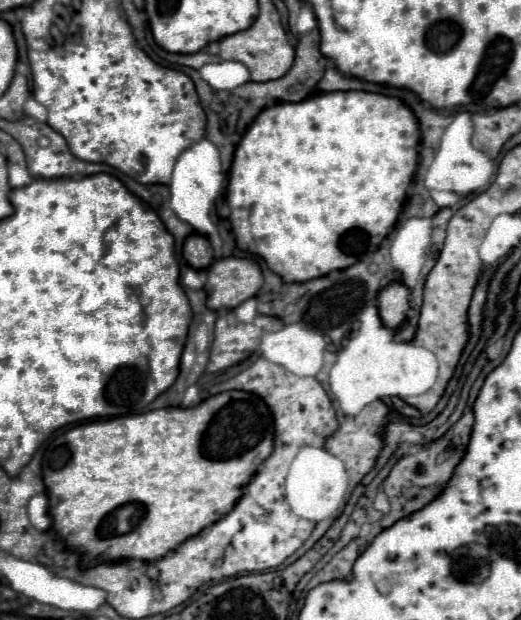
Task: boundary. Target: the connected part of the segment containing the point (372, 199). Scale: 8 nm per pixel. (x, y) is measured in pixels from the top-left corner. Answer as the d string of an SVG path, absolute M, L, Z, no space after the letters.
M348 90L348 92L322 92L302 102L282 102L270 108L264 108L254 124L248 128L246 136L236 148L234 162L230 168L228 180L228 206L230 206L230 222L232 232L236 236L238 248L248 250L252 254L260 254L268 268L284 278L284 282L306 282L312 278L320 278L332 270L348 268L360 262L368 252L374 252L382 240L390 234L394 224L398 222L398 214L406 200L408 186L412 184L414 170L418 166L418 144L420 144L420 128L414 112L394 96Z

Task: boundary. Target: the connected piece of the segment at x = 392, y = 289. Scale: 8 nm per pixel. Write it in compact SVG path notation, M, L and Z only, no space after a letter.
M392 282L378 294L378 312L382 324L390 330L398 328L404 322L408 310L408 288L400 282Z

